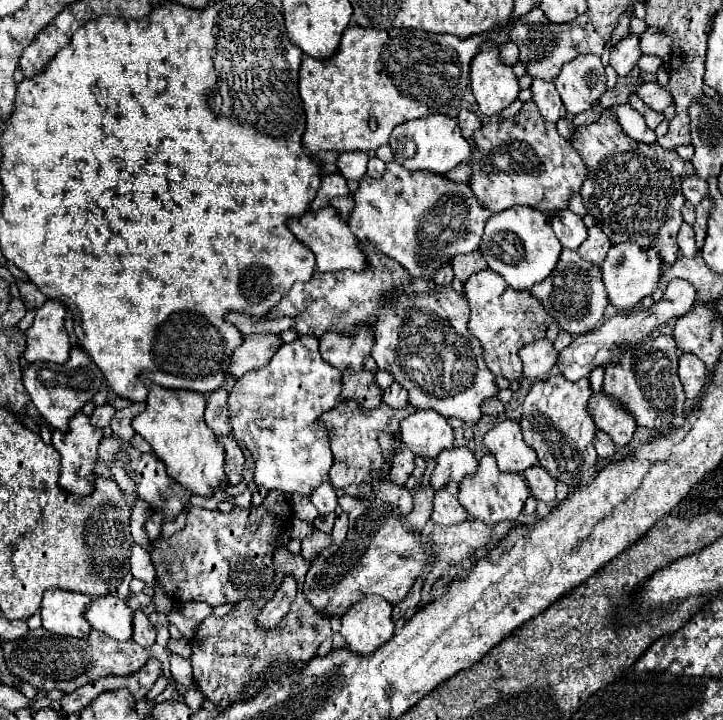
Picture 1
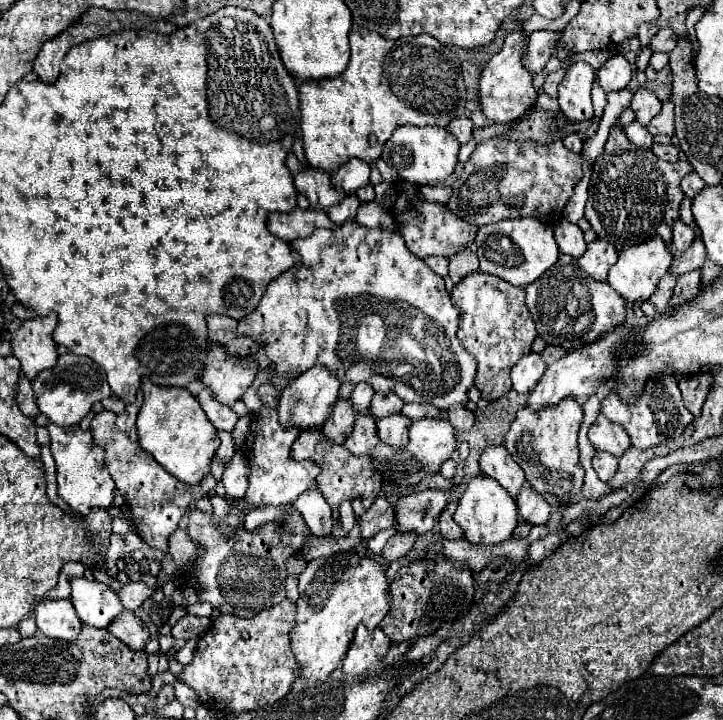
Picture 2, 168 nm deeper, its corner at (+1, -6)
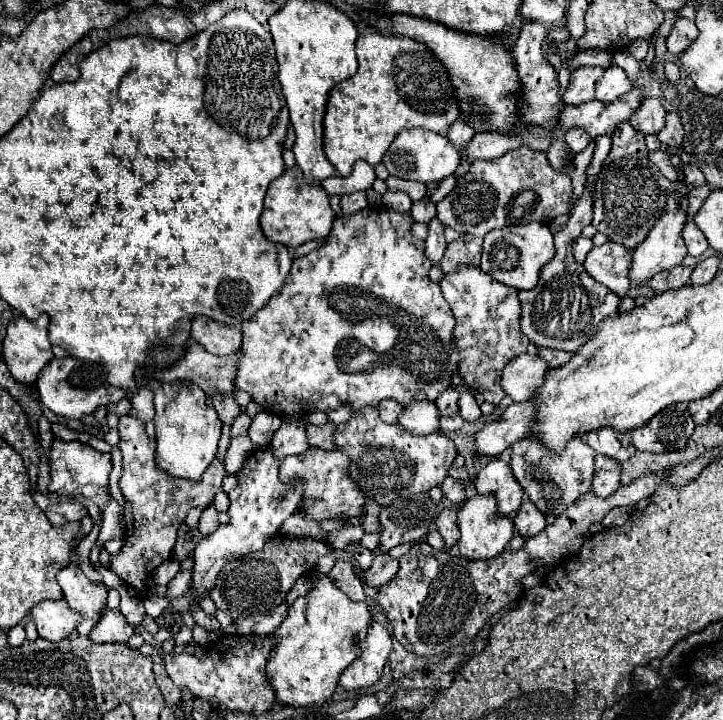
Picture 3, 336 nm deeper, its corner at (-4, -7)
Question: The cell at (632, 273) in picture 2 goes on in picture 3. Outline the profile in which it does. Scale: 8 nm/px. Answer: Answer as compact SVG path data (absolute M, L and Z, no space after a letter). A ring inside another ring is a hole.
M669 195L667 199L667 211L663 213L663 217L657 221L657 225L651 229L651 233L647 235L647 239L633 251L633 259L631 259L631 269L629 269L629 281L633 285L641 285L645 281L649 281L653 275L673 269L675 265L681 265L683 257L687 255L683 237L681 237L681 229L687 221L685 215L685 201L679 201L677 195Z

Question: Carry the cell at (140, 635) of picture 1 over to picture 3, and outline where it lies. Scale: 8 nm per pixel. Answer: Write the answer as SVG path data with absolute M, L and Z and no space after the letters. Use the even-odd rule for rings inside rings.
M105 609L105 617L89 635L97 643L127 643L129 637L135 635L135 631L137 627L131 625L119 609Z

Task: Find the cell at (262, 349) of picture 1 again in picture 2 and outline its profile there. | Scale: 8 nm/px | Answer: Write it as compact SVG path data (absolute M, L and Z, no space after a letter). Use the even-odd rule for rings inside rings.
M222 346L208 348L208 360L200 368L200 382L226 406L232 406L256 378L256 364L244 358L232 358Z

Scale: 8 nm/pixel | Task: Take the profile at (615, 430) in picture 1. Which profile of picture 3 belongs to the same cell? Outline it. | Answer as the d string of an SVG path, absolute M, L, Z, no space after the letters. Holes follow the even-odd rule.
M609 427L589 431L587 433L587 443L595 449L595 453L613 457L617 461L625 461L635 453L633 445L627 445L627 447L621 445L621 441L617 439L617 433L613 429L609 429Z

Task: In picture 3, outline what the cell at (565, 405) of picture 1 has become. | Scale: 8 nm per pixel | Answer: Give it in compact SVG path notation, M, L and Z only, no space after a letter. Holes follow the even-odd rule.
M581 435L573 437L559 455L555 455L543 441L537 441L535 437L525 437L523 441L511 445L511 469L515 479L543 513L555 515L559 515L581 493L587 493L591 489L593 457L593 449L589 449L587 441L583 441Z

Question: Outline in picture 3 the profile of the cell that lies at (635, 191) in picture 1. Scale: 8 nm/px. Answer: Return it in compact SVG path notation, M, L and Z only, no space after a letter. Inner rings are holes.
M627 121L617 125L613 131L613 147L609 153L609 163L603 163L601 173L595 183L595 213L593 213L593 227L607 235L611 241L625 245L627 249L635 249L659 217L665 213L667 197L675 191L679 197L687 195L689 187L685 181L669 181L657 165L649 163L647 159L649 149L645 145L645 135L633 129Z

